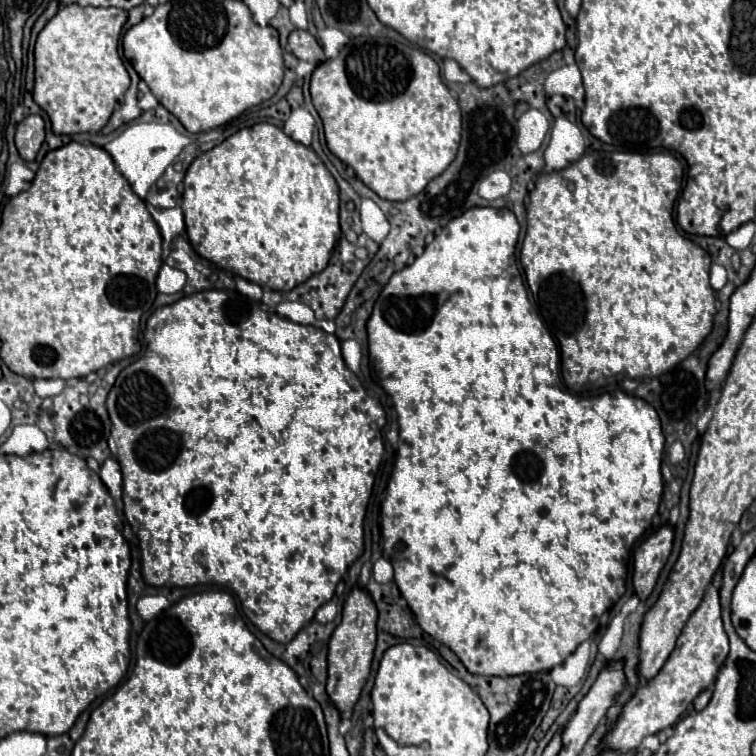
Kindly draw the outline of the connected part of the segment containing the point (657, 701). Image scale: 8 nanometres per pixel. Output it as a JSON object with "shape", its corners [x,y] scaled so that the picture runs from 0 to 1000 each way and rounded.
{"shape":[[[939,772],[929,799],[907,823],[894,849],[894,860],[886,865],[878,884],[870,889],[865,899],[857,899],[852,907],[844,907],[839,926],[828,931],[828,942],[823,942],[815,963],[807,968],[807,974],[802,974],[799,987],[812,989],[815,995],[831,995],[844,989],[852,974],[892,960],[899,952],[899,947],[910,939],[910,934],[918,929],[918,923],[944,905],[963,862],[963,841],[958,836],[952,817],[952,778]]]}

